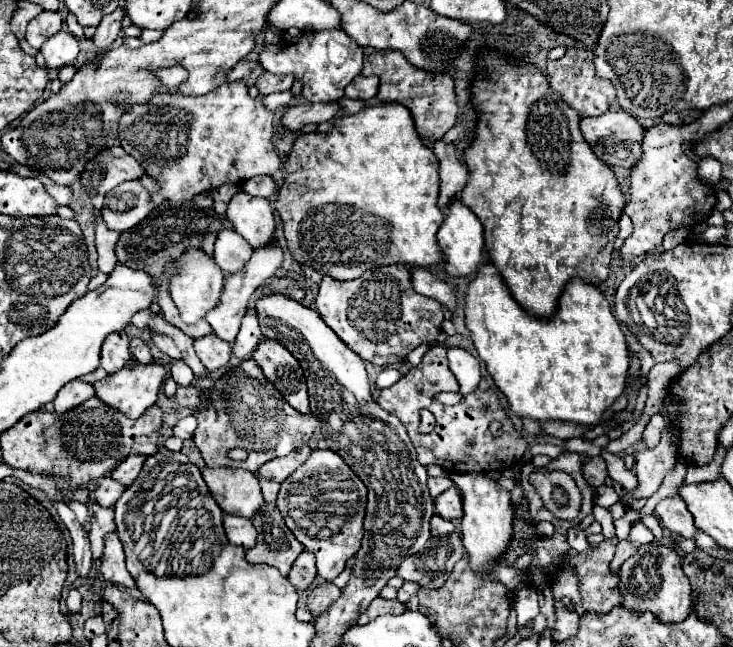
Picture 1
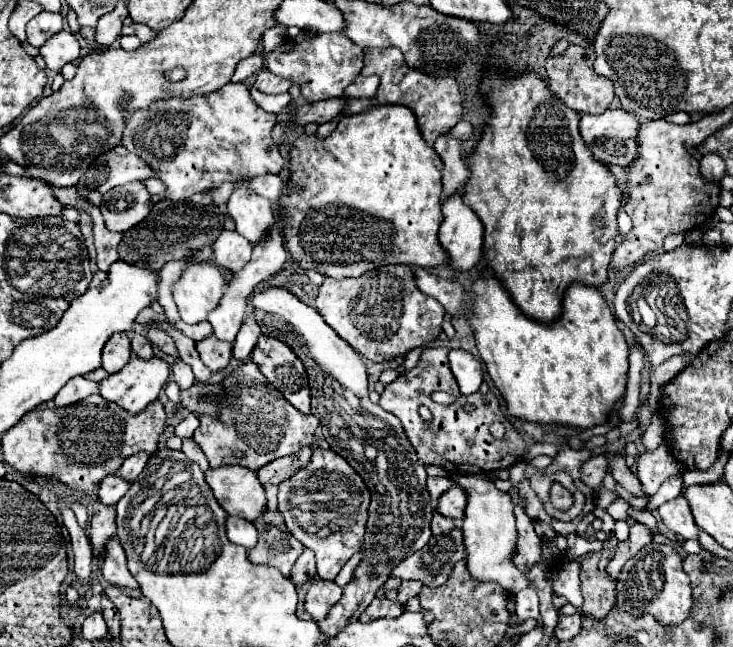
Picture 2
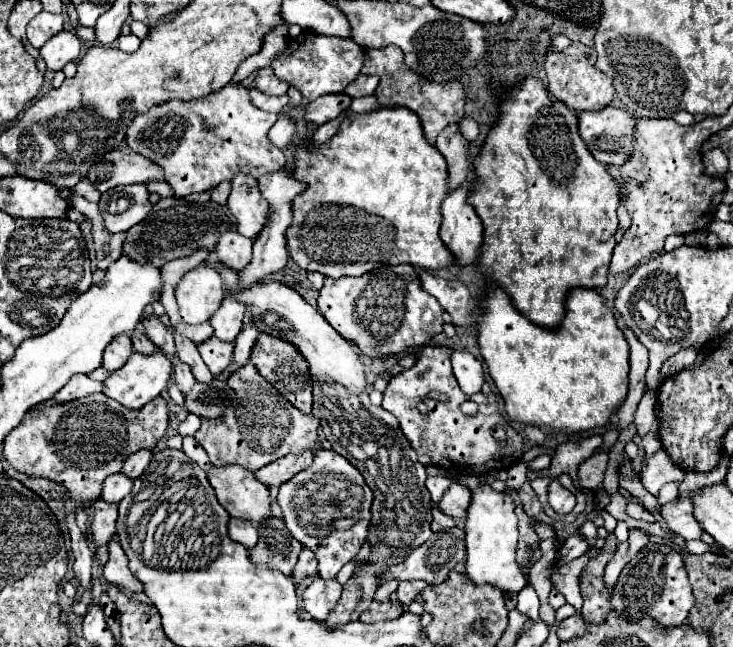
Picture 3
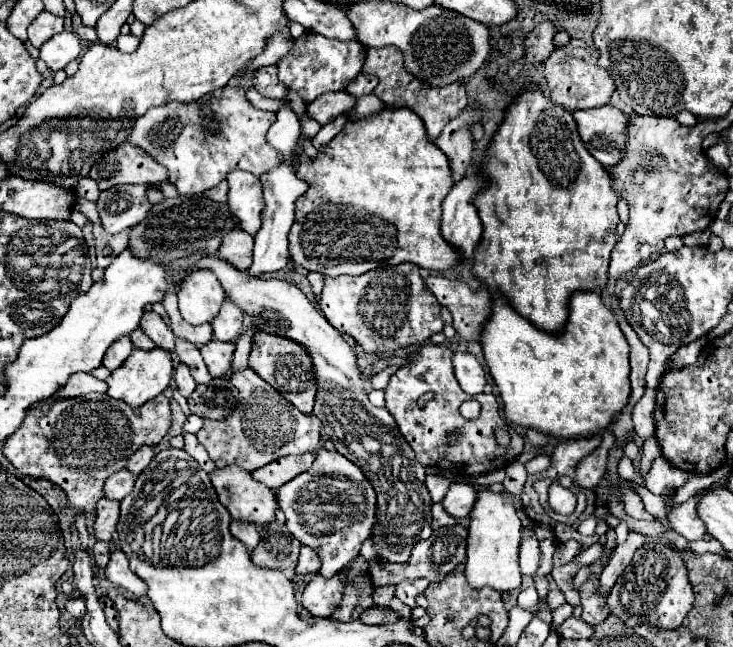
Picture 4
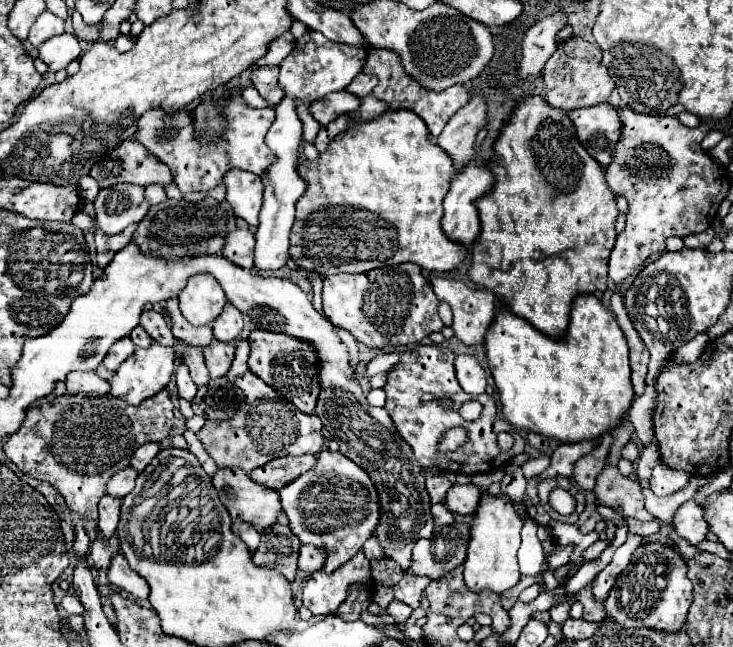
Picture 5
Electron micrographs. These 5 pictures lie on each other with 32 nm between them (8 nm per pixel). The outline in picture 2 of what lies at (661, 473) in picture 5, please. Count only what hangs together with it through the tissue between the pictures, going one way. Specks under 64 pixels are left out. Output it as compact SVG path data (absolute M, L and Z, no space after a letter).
M660 444L654 452L644 452L640 454L640 462L638 462L638 478L642 482L642 488L646 494L656 494L660 484L682 476L680 466L674 464L674 458L668 454L668 446Z

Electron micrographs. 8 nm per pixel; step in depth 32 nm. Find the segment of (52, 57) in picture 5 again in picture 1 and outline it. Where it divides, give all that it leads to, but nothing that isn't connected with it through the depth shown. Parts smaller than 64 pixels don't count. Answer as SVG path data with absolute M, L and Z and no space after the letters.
M58 32L40 48L40 52L46 60L46 66L58 70L78 58L78 40L68 32Z

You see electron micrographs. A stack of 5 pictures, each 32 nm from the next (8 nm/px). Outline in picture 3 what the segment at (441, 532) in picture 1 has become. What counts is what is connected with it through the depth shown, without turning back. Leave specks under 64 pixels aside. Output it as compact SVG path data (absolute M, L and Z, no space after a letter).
M434 506L432 512L434 512L434 520L432 520L432 530L434 530L434 532L438 532L438 530L448 530L448 528L452 528L452 526L456 524L454 518L446 516L438 506Z

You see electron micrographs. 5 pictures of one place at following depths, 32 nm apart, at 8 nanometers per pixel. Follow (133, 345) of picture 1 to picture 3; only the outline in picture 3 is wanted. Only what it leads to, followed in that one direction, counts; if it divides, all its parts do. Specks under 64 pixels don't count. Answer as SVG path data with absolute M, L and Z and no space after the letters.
M134 330L130 338L132 338L132 346L134 346L136 352L144 352L144 354L148 354L148 352L154 352L154 350L156 350L156 346L152 344L152 340L148 340L148 336L142 334L140 330Z

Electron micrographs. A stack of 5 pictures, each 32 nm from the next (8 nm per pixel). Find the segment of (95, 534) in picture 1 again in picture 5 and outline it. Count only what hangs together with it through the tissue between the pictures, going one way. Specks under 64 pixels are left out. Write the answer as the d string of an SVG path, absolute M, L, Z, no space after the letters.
M104 494L100 504L98 504L98 512L100 512L100 520L98 520L98 530L104 536L112 536L116 532L118 526L118 516L120 516L120 506L122 506L122 498L118 496L108 496Z

